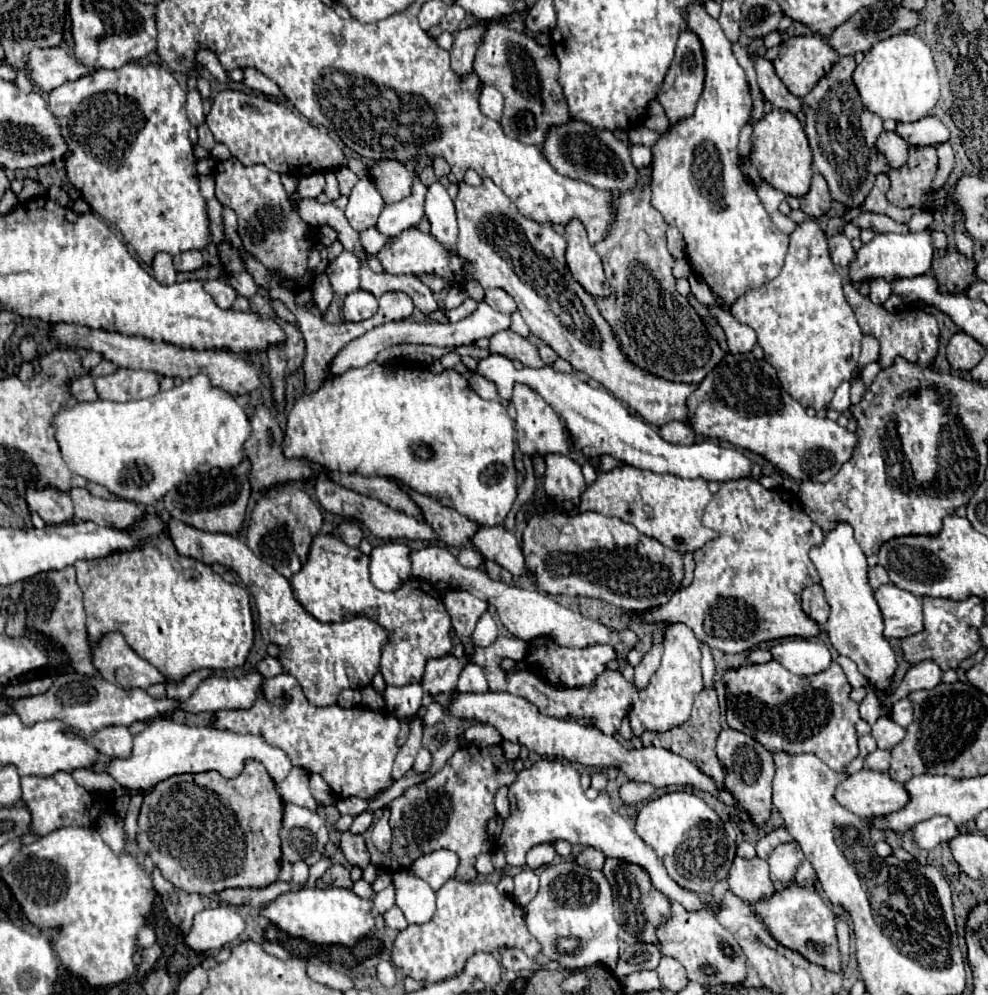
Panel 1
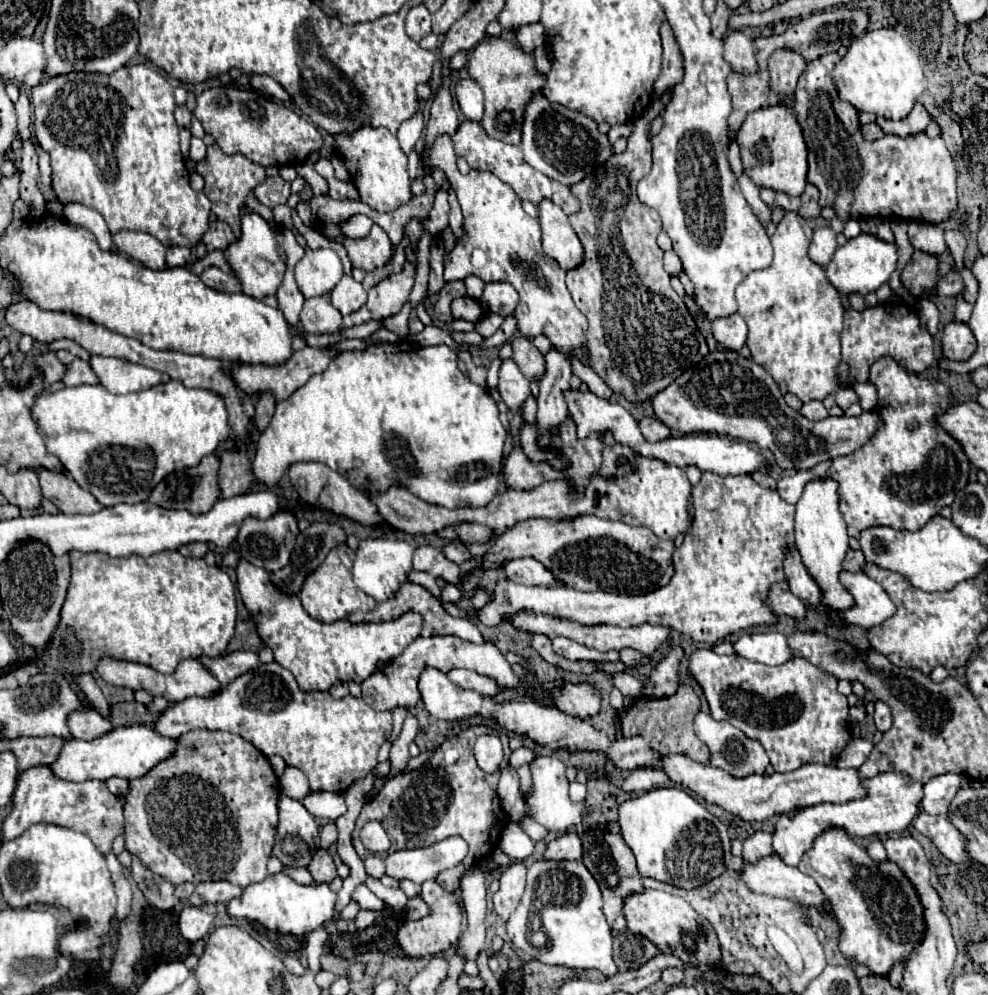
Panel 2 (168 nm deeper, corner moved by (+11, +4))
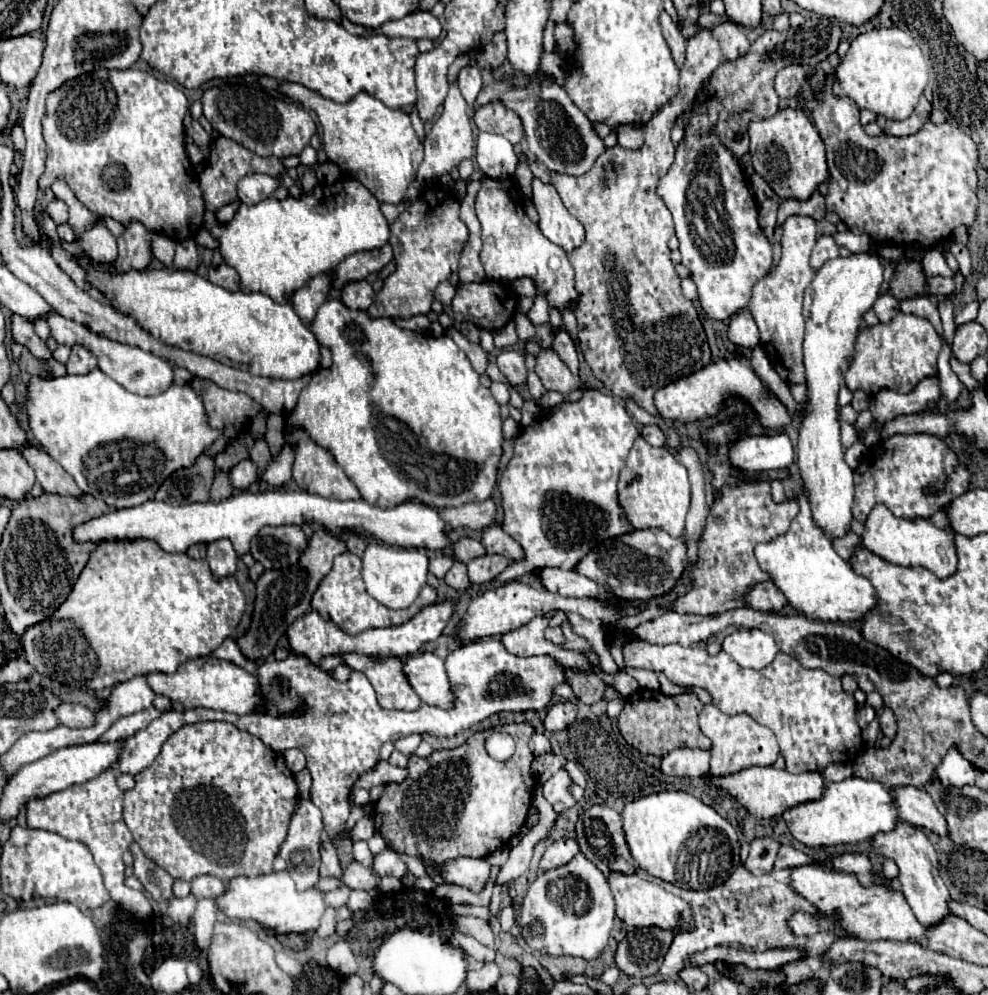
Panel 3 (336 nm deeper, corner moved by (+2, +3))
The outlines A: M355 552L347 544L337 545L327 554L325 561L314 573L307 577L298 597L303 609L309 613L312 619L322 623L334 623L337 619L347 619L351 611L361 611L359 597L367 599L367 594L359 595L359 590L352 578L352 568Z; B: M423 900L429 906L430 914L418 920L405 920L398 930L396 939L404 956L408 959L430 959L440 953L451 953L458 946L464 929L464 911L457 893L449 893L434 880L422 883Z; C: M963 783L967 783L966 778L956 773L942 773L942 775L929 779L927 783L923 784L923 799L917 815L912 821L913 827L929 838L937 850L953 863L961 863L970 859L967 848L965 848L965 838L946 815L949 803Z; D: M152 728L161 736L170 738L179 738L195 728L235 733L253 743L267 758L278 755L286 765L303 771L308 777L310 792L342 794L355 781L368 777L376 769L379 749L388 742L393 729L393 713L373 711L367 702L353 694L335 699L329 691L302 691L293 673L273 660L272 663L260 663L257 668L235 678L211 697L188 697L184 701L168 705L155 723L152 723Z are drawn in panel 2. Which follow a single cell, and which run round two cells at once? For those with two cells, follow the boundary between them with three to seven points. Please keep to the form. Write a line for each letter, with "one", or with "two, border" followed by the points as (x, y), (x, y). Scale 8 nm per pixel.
A: one
B: one
C: two, border (920, 808), (934, 815), (945, 814)
D: one

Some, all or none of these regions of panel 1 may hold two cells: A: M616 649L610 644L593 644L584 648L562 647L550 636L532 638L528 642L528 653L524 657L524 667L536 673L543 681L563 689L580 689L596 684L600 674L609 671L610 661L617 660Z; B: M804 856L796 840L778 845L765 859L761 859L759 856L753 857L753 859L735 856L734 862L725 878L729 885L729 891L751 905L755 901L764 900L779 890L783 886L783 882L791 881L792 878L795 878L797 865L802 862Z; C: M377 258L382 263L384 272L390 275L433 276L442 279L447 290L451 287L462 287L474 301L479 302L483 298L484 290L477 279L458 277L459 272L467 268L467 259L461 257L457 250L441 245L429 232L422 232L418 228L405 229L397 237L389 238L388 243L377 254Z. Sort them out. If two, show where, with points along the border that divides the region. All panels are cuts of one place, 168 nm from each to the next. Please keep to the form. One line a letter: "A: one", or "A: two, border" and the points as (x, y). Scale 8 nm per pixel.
A: one
B: two, border (765, 859), (768, 867), (768, 876), (773, 881), (782, 882)
C: one

